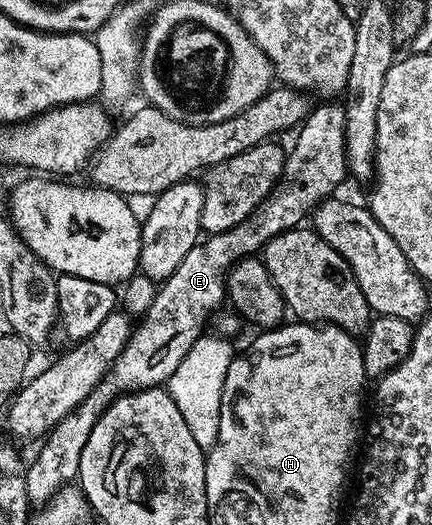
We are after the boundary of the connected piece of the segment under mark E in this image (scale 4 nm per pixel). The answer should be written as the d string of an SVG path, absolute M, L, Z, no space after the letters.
M339 102L321 103L324 103L321 107L313 106L309 110L308 116L295 132L296 140L292 143L292 151L290 147L284 156L284 168L280 180L276 182L275 191L252 210L250 217L222 233L208 235L203 241L197 242L196 247L186 253L186 257L182 257L182 265L178 265L178 269L174 269L174 273L170 273L170 277L159 284L150 309L143 312L144 320L135 326L122 353L118 353L114 365L108 370L108 376L72 414L62 417L62 421L58 421L58 425L54 425L54 429L39 444L40 452L36 460L27 464L25 473L29 504L49 503L63 487L69 486L79 476L82 449L86 449L86 441L90 441L90 432L94 425L98 425L102 413L120 394L167 384L174 369L178 369L181 364L182 357L190 353L194 341L205 334L207 327L204 326L207 323L209 326L210 320L221 310L226 299L228 268L237 259L247 259L263 252L266 244L276 235L301 226L313 209L339 192L336 190L340 182L348 175L344 136L346 113Z

